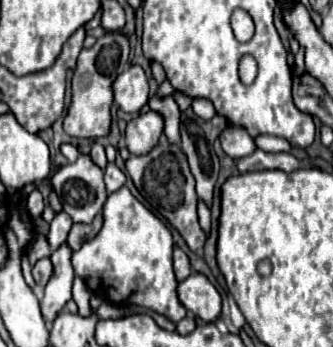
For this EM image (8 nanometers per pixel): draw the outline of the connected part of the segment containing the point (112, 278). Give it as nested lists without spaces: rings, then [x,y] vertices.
[[[120,187],[110,193],[104,203],[104,225],[100,233],[72,253],[72,267],[86,287],[106,301],[126,301],[146,307],[178,323],[186,317],[186,309],[176,297],[178,281],[172,271],[172,245],[174,241],[168,227],[132,197],[128,187]]]

